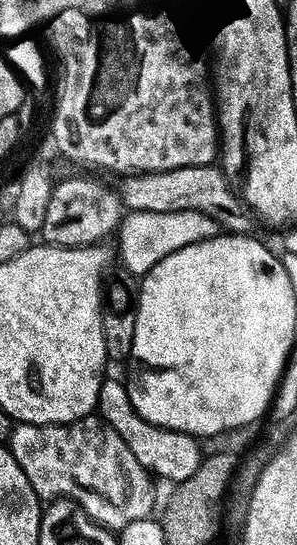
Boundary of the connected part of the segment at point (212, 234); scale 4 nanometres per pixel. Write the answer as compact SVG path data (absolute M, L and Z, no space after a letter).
M199 211L178 214L133 212L123 220L119 230L118 251L121 262L123 259L131 276L145 277L150 274L152 268L155 268L160 261L166 260L172 253L187 248L188 245L215 238L219 231L220 228L215 220L202 215Z

